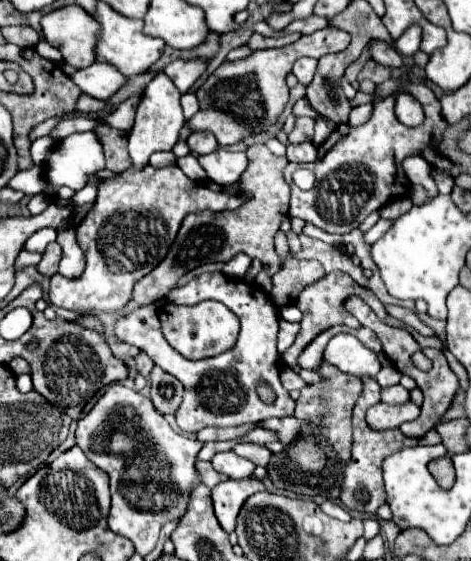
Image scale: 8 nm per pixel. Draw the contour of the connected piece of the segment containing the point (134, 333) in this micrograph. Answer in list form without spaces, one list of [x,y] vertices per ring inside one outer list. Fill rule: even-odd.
[[[205,272],[187,285],[173,288],[167,294],[167,300],[177,305],[195,305],[199,300],[219,300],[241,320],[237,344],[215,358],[203,360],[187,360],[167,344],[165,336],[161,334],[161,322],[155,306],[151,304],[123,316],[115,324],[115,334],[119,336],[119,340],[145,350],[157,366],[173,374],[185,386],[185,398],[175,414],[177,426],[183,432],[199,432],[205,426],[239,426],[245,422],[263,422],[269,418],[293,416],[295,402],[279,380],[281,364],[277,352],[277,332],[281,318],[275,302],[267,292],[251,282],[225,278],[223,272]],[[259,382],[269,384],[277,394],[273,404],[267,404],[257,396]]]

